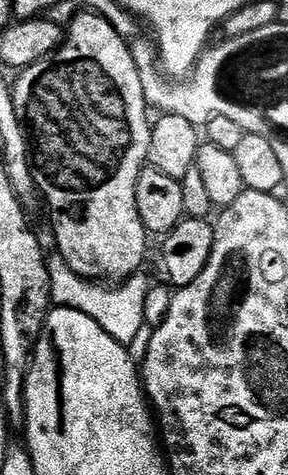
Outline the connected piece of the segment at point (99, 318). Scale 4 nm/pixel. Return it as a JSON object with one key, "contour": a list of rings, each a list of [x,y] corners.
{"contour":[[[60,256],[50,257],[48,264],[50,266],[50,294],[54,305],[81,310],[87,317],[93,318],[110,337],[124,346],[131,345],[130,343],[136,340],[141,330],[144,331],[145,294],[148,293],[151,285],[150,279],[147,280],[143,276],[144,273],[135,273],[135,275],[128,277],[127,280],[122,281],[119,285],[110,286],[98,281],[87,280],[77,275]]]}

